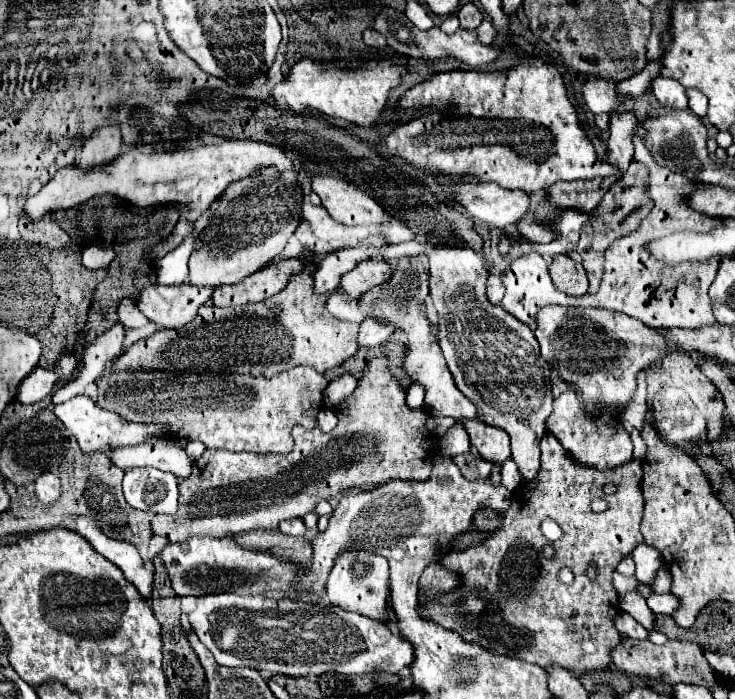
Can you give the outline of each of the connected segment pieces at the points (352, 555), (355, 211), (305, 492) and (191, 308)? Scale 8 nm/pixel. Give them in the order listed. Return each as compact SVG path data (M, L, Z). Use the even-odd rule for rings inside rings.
M346 550L334 560L334 568L326 584L328 600L336 606L342 606L350 612L364 614L374 620L386 622L386 600L388 600L388 560L384 556L364 552L364 550Z
M314 174L312 192L320 196L328 214L346 226L380 226L390 220L380 204L342 178Z
M378 356L368 362L354 394L344 398L336 406L338 426L330 434L322 434L318 428L306 430L302 426L292 428L294 448L290 454L246 454L246 452L228 452L228 450L206 450L192 466L192 474L182 480L182 504L174 516L154 516L152 530L154 534L166 538L168 542L184 542L192 536L212 536L224 538L248 530L276 530L278 522L286 518L302 518L312 512L316 502L322 498L336 496L350 488L372 488L376 484L400 478L400 480L426 480L430 478L434 466L434 446L424 448L424 442L436 442L436 436L424 422L430 418L430 412L424 408L410 410L406 406L406 388L388 370L386 356Z
M152 284L140 292L136 306L162 328L178 328L190 322L200 306L212 300L212 292L200 286L162 286Z

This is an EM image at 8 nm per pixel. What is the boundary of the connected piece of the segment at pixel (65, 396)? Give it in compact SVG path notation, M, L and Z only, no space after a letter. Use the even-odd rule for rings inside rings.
M116 322L110 330L102 332L92 344L88 344L82 352L82 370L80 376L74 382L56 386L52 394L52 404L64 404L72 396L88 394L94 400L96 394L96 382L102 378L102 370L114 362L114 358L122 352L122 340L124 340L124 326Z

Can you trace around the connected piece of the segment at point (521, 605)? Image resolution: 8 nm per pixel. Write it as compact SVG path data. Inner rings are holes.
M546 434L546 436L542 438L540 450L542 450L542 458L540 458L542 466L540 466L540 472L538 472L538 486L536 486L534 490L526 490L526 486L522 486L522 488L520 488L522 492L516 492L516 494L512 496L512 508L510 508L506 514L502 514L502 518L504 518L502 528L500 528L498 532L490 534L490 538L488 538L486 542L482 542L480 546L474 546L474 548L466 548L466 550L462 550L462 552L460 552L460 550L452 550L452 552L448 552L448 554L444 556L444 560L442 560L440 564L442 564L446 570L450 570L450 572L454 572L454 574L460 576L460 586L458 586L456 590L448 592L448 594L442 594L442 596L436 596L436 598L428 600L422 608L418 606L418 614L420 614L424 620L438 622L442 628L460 634L466 642L480 644L484 650L488 650L488 652L492 652L492 654L506 654L506 656L510 656L510 658L520 658L520 660L524 660L524 662L538 664L538 666L548 666L548 664L556 662L556 664L568 668L574 676L578 676L578 674L582 674L582 672L586 672L586 670L608 668L608 666L610 666L610 650L612 650L614 646L618 646L618 642L620 642L620 634L618 634L618 630L616 630L616 626L614 626L614 616L616 616L618 610L620 610L620 598L618 598L618 594L616 594L616 590L614 590L614 586L612 586L612 574L614 574L618 562L620 562L622 558L626 558L626 556L642 542L642 534L640 534L640 520L642 520L642 510L644 510L644 498L642 498L642 490L640 490L642 466L640 466L638 460L630 460L626 466L620 466L618 470L606 470L606 472L586 470L584 466L578 466L576 462L570 462L570 456L566 456L566 450L562 450L562 446L558 446L558 442L554 442L554 438L550 438L550 434ZM594 498L606 500L606 502L610 504L610 508L608 508L606 512L600 512L600 514L592 512L592 506L590 506L590 504L592 504ZM544 518L552 518L552 520L562 528L562 538L556 540L556 542L550 542L552 548L556 550L556 554L554 554L552 560L546 560L546 558L542 556L542 546L548 544L548 540L546 540L546 538L542 536L542 532L540 532L540 522L542 522ZM590 562L596 562L596 564L598 564L598 578L596 578L596 582L590 582L590 580L586 578L586 568L588 568ZM564 566L568 566L568 568L574 572L574 582L572 582L572 584L564 584L564 582L558 580L558 570L564 568Z

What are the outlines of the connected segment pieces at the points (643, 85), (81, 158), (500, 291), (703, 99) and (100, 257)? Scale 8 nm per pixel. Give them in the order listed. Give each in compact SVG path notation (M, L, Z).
M648 62L646 68L644 68L640 74L636 74L636 76L632 76L632 78L628 78L628 80L622 80L622 82L618 82L616 86L618 86L618 90L620 90L624 96L640 98L640 96L650 88L652 80L654 80L656 76L660 76L660 68L662 68L660 62Z
M104 126L92 132L92 136L82 144L78 154L78 164L82 168L86 166L98 166L96 162L108 162L110 158L116 158L122 150L122 136L118 126Z
M490 274L487 280L486 286L486 296L488 296L488 301L494 306L500 306L504 296L504 284L500 279L500 276L496 274Z
M687 89L688 108L698 114L700 118L706 116L706 108L708 108L708 98L697 89Z
M90 244L82 251L82 264L88 269L106 268L115 258L116 253L112 247Z

